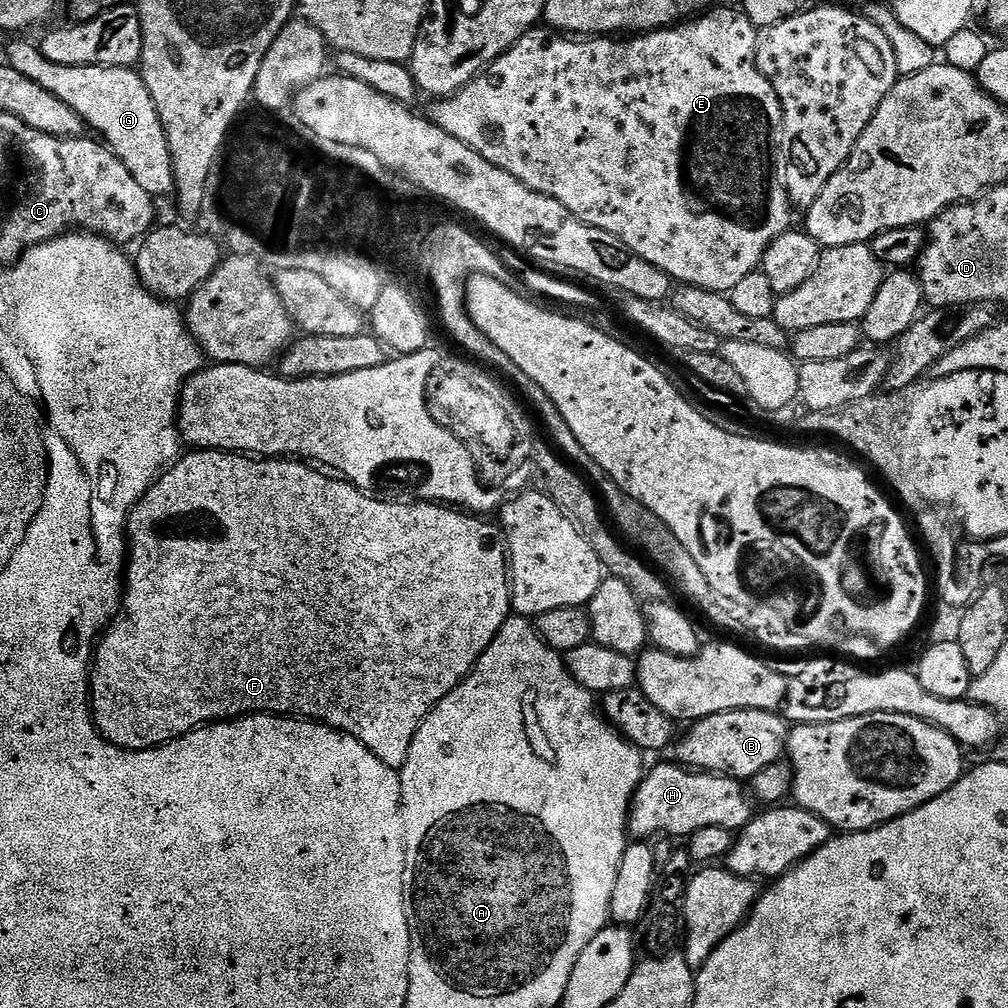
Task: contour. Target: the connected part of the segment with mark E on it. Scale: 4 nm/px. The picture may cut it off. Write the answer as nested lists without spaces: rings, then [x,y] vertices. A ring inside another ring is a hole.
[[[739,7],[714,8],[689,19],[687,22],[680,22],[675,26],[657,28],[643,34],[633,35],[631,37],[633,40],[620,40],[624,38],[569,38],[564,34],[553,34],[551,31],[548,31],[549,33],[540,32],[541,30],[527,32],[512,47],[507,48],[487,70],[481,72],[479,76],[475,76],[466,87],[457,90],[453,96],[437,99],[433,103],[436,105],[432,108],[430,119],[433,124],[436,124],[442,130],[446,130],[446,134],[458,138],[458,142],[462,142],[466,146],[470,146],[470,150],[482,154],[482,158],[486,158],[486,162],[494,162],[494,166],[506,170],[506,174],[514,174],[514,178],[518,178],[518,182],[530,186],[530,190],[534,190],[538,194],[546,194],[558,202],[562,202],[562,206],[566,206],[566,210],[570,210],[570,214],[574,214],[582,222],[586,222],[598,230],[606,230],[606,234],[614,234],[614,238],[618,238],[626,247],[634,250],[634,254],[638,254],[638,258],[646,258],[646,262],[658,266],[658,270],[662,270],[673,281],[680,280],[676,282],[690,288],[701,288],[702,290],[725,294],[731,293],[732,288],[738,286],[738,282],[742,282],[742,278],[746,278],[746,274],[755,272],[760,268],[760,259],[766,254],[770,242],[774,242],[774,238],[778,238],[793,227],[792,212],[794,213],[794,205],[791,198],[788,197],[784,185],[774,175],[774,156],[772,160],[771,154],[768,153],[768,139],[771,138],[772,131],[775,128],[777,131],[783,125],[784,119],[782,118],[782,106],[778,102],[778,94],[774,90],[774,86],[762,75],[756,65],[756,33],[758,29]]]

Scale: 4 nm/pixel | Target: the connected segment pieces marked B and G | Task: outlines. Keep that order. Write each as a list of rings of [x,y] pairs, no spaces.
[[[739,708],[710,714],[705,720],[695,721],[689,728],[692,729],[679,737],[674,748],[675,759],[683,767],[748,782],[759,772],[767,773],[772,764],[785,755],[790,724],[780,712]]]
[[[24,38],[9,40],[12,41],[6,46],[5,63],[78,113],[85,125],[91,131],[96,130],[105,145],[123,162],[142,190],[161,198],[175,189],[169,144],[139,71],[114,66],[64,67],[46,59],[35,43],[30,44]]]

